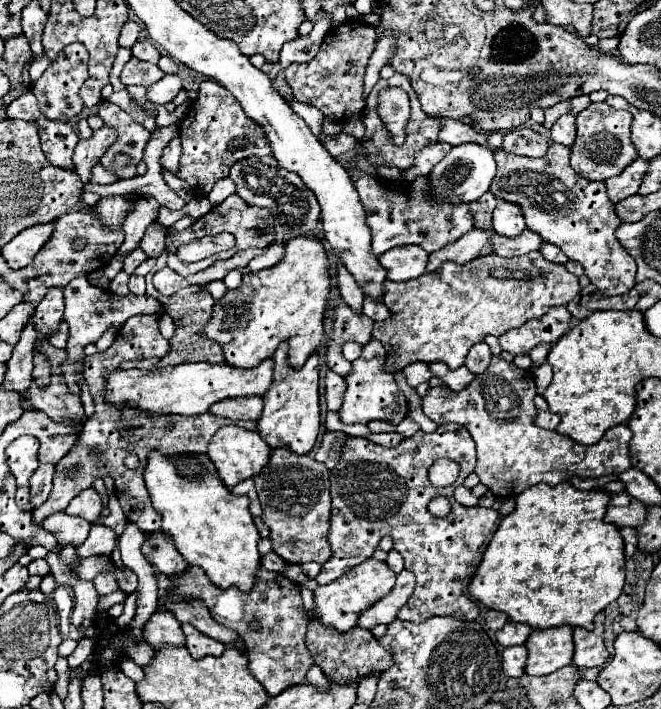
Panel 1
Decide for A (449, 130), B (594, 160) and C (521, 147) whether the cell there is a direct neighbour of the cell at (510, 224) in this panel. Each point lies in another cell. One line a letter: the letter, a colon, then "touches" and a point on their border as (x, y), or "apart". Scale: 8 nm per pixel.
A: apart
B: apart
C: apart

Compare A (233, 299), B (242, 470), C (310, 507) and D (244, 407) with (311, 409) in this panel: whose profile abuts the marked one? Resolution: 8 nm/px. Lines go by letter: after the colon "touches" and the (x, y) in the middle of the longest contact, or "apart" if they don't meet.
A: touches (287, 355)
B: touches (264, 439)
C: touches (290, 450)
D: touches (262, 409)

